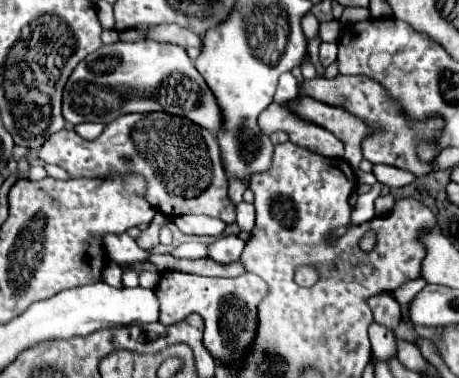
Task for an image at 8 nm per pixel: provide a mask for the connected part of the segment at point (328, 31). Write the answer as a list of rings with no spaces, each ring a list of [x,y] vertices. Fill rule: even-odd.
[[[333,19],[333,21],[321,21],[321,25],[319,25],[319,37],[321,37],[321,41],[339,41],[341,29],[343,29],[343,25],[337,19]]]

